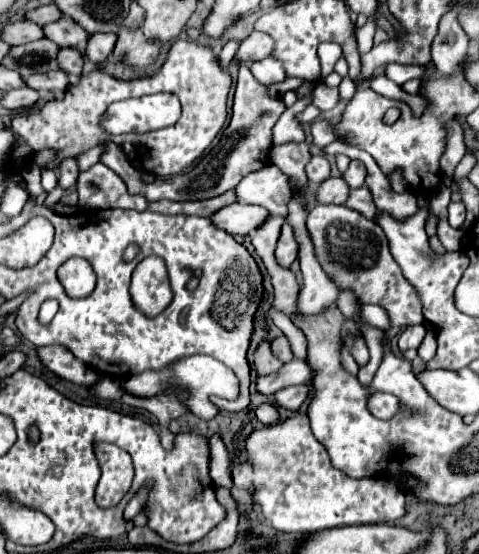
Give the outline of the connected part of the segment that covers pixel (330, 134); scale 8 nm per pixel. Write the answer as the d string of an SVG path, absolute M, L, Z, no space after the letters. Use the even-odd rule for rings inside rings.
M320 120L320 122L312 124L312 138L314 138L314 144L324 144L324 146L338 140L338 136L334 132L334 124L328 120Z

